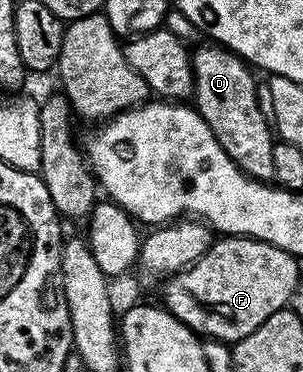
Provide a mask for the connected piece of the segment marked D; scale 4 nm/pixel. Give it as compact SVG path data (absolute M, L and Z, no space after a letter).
M207 43L204 49L194 50L191 53L191 66L195 76L194 108L199 110L205 123L209 123L225 155L229 155L229 159L233 159L233 163L248 177L257 181L274 182L273 147L276 138L269 120L258 105L256 74L239 54L215 43Z

